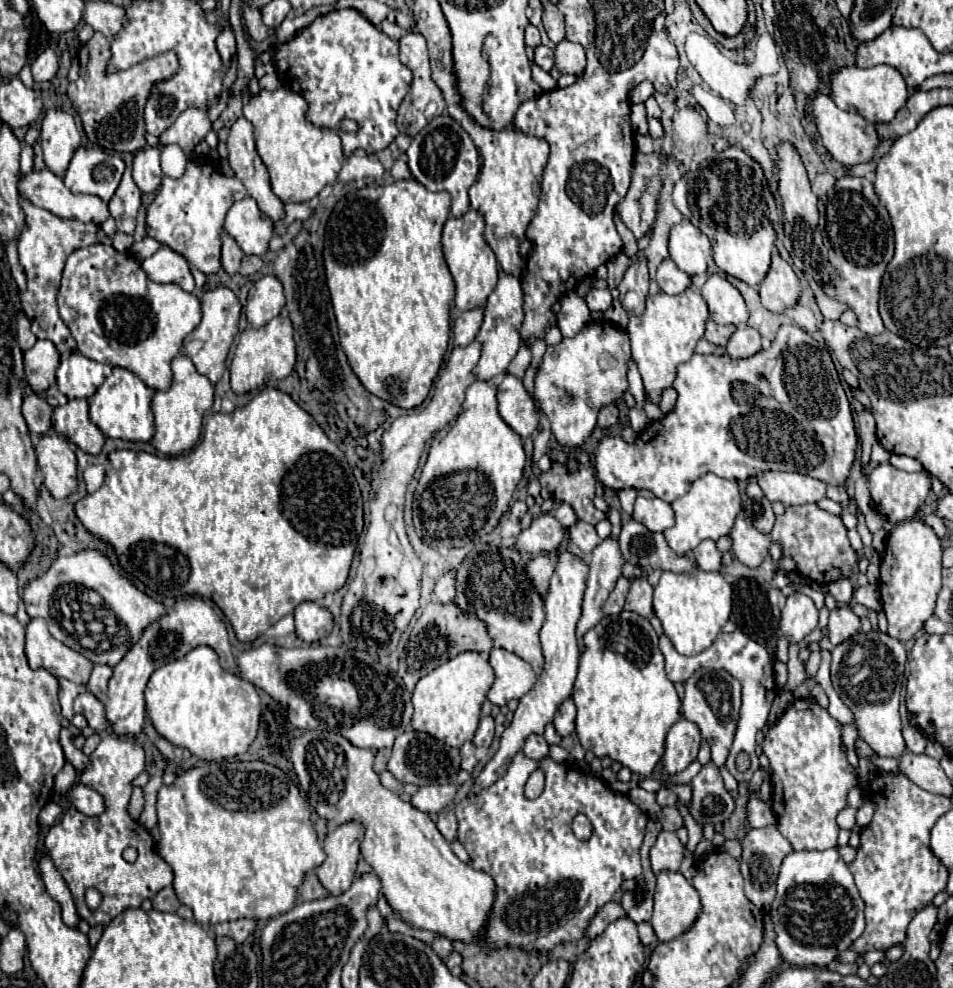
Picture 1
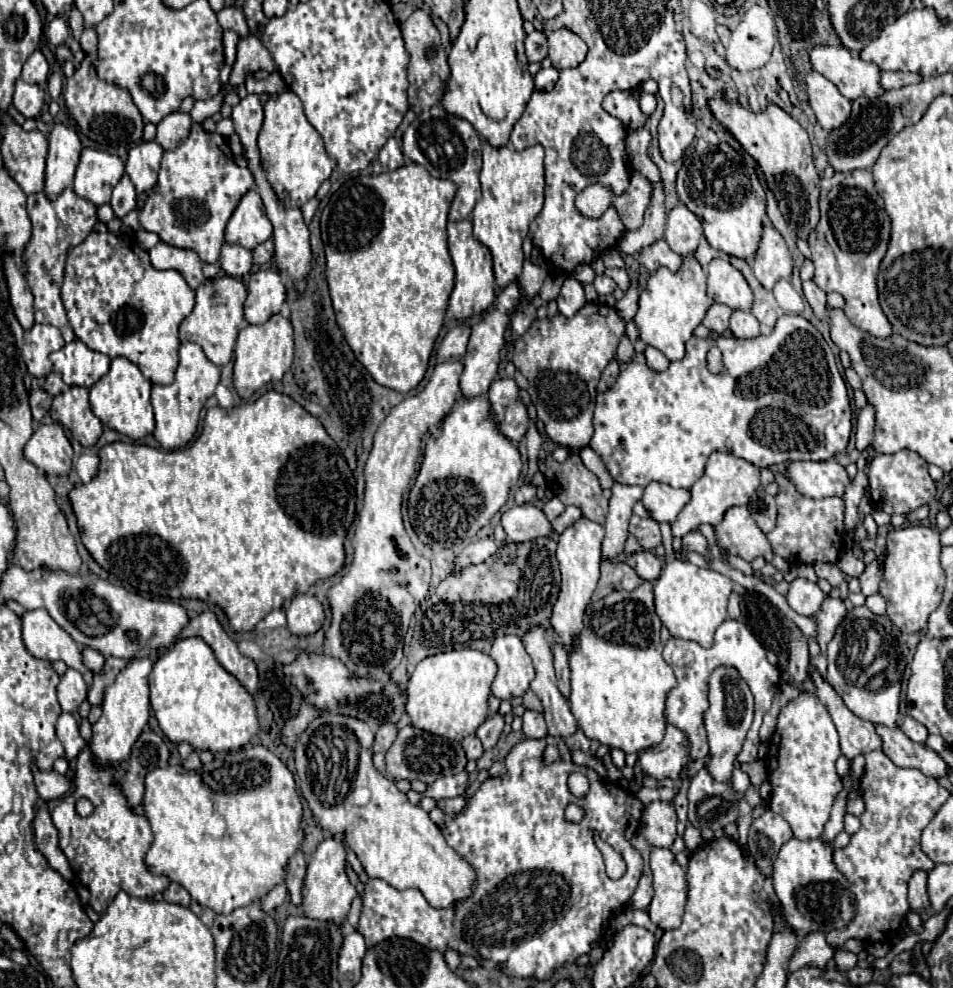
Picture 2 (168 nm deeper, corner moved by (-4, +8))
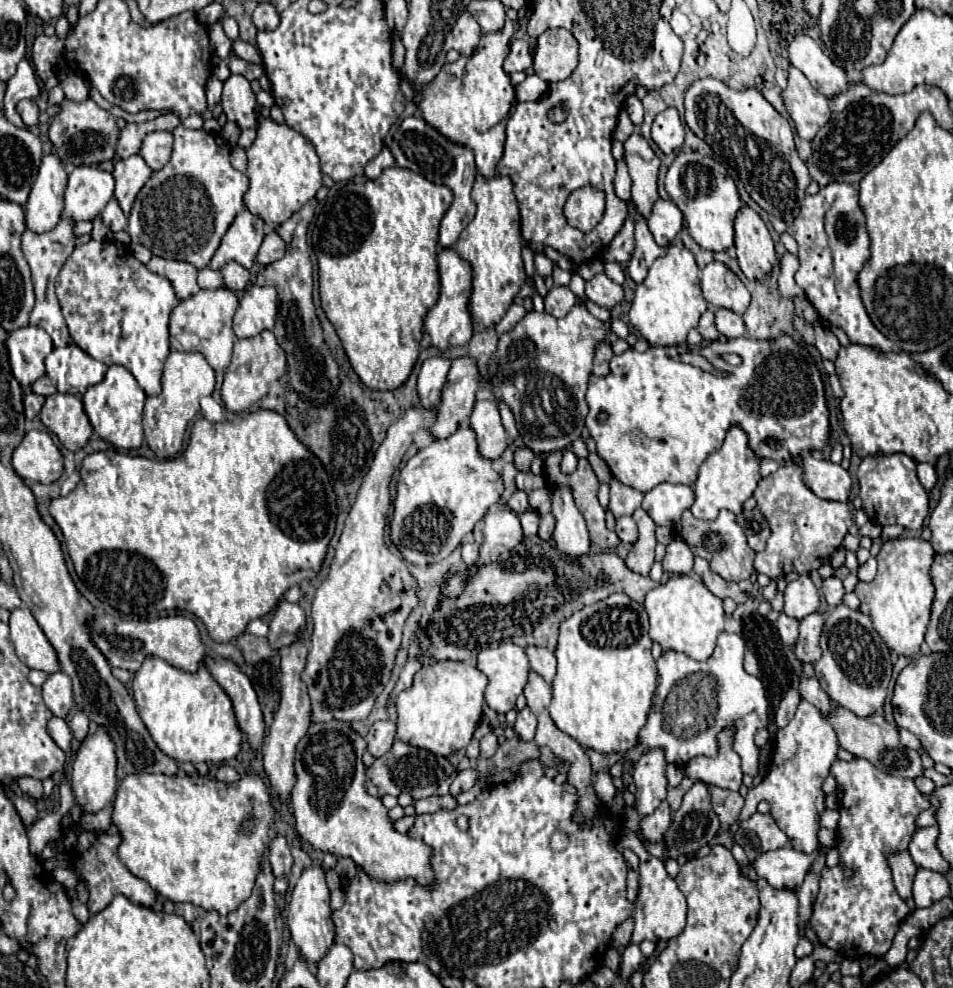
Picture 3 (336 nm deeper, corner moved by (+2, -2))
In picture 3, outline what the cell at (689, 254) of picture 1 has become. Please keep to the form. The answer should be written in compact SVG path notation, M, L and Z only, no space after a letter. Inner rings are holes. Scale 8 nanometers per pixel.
M657 199L653 203L647 225L649 225L649 231L653 233L653 239L657 241L657 245L667 247L671 241L675 241L677 233L681 231L683 215L673 201Z

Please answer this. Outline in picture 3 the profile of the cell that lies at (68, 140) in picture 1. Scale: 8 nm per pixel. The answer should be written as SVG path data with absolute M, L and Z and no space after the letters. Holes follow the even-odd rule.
M51 153L43 157L39 175L33 183L25 205L25 225L33 233L47 233L57 227L63 213L63 193L67 187L67 173L63 163Z

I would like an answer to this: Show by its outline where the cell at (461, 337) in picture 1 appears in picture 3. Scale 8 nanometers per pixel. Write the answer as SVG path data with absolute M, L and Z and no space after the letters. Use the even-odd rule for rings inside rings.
M431 357L423 363L417 377L419 401L425 409L433 409L441 401L441 389L445 385L451 361L445 357Z

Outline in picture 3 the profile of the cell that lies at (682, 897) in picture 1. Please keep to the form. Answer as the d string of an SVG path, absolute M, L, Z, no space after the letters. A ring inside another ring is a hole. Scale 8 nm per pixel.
M623 829L623 837L619 837L619 845L621 847L629 847L631 851L637 853L639 857L639 895L635 901L635 913L633 913L633 935L629 943L641 943L641 941L669 941L671 937L677 937L683 931L685 925L685 911L687 911L687 903L683 893L679 891L675 879L671 879L665 871L665 863L659 861L657 857L651 857L643 843L639 841L637 833Z

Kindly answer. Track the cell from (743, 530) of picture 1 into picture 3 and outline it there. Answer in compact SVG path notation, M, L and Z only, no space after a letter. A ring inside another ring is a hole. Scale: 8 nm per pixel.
M685 511L681 515L681 527L677 525L675 535L689 545L691 553L697 557L703 557L711 571L717 573L719 577L723 577L725 581L743 581L749 579L753 573L753 559L755 559L755 551L747 545L745 533L741 529L741 525L737 523L737 517L731 511L721 511L717 519L713 521L703 521L693 517L691 511Z

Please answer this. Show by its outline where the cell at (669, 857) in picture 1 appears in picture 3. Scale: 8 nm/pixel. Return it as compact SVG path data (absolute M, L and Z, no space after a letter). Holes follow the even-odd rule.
M663 801L651 815L641 819L641 839L653 841L653 843L661 843L663 841L663 833L667 831L671 823L671 807L667 801Z

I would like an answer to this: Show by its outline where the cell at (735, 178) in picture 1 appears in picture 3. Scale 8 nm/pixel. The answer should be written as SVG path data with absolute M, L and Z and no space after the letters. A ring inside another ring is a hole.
M679 151L669 165L665 177L665 189L675 205L683 211L683 219L689 235L709 251L725 251L733 245L731 217L739 211L741 199L727 169L713 157L703 157L697 151Z

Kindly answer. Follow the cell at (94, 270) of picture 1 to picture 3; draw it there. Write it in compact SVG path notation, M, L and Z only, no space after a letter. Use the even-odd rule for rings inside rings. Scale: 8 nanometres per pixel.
M91 239L85 245L77 245L69 255L57 275L55 291L69 333L85 353L105 365L123 365L133 373L135 381L147 395L159 393L163 365L169 355L169 315L179 303L175 291L171 289L171 283L165 277L151 273L143 263L139 263L117 243Z

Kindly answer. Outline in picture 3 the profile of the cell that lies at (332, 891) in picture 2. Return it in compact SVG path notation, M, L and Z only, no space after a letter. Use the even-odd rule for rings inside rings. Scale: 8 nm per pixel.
M309 867L303 871L291 893L291 901L287 907L287 925L291 931L291 941L299 951L299 957L305 959L311 967L315 967L333 945L329 917L331 917L331 907L329 907L329 889L325 885L325 873L321 867Z

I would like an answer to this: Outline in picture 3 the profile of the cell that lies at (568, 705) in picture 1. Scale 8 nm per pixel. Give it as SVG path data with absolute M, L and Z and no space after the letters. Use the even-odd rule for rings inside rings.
M535 645L525 647L525 655L527 655L527 659L529 659L531 669L533 669L537 675L541 675L547 683L551 683L553 677L555 677L555 665L557 665L555 655L553 655L549 649L535 647Z

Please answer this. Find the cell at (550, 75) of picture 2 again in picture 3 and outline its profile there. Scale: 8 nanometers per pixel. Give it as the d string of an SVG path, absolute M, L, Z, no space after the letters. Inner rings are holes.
M531 75L515 87L515 97L517 101L537 101L545 95L545 91L547 91L547 81L539 79L537 75Z

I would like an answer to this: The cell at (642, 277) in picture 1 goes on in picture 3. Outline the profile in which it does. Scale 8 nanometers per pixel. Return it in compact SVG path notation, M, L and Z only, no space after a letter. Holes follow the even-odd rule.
M639 133L629 135L629 139L623 145L625 145L625 163L633 179L631 201L635 203L639 213L643 213L643 217L649 217L651 205L659 199L657 171L661 161L647 143L647 139Z

